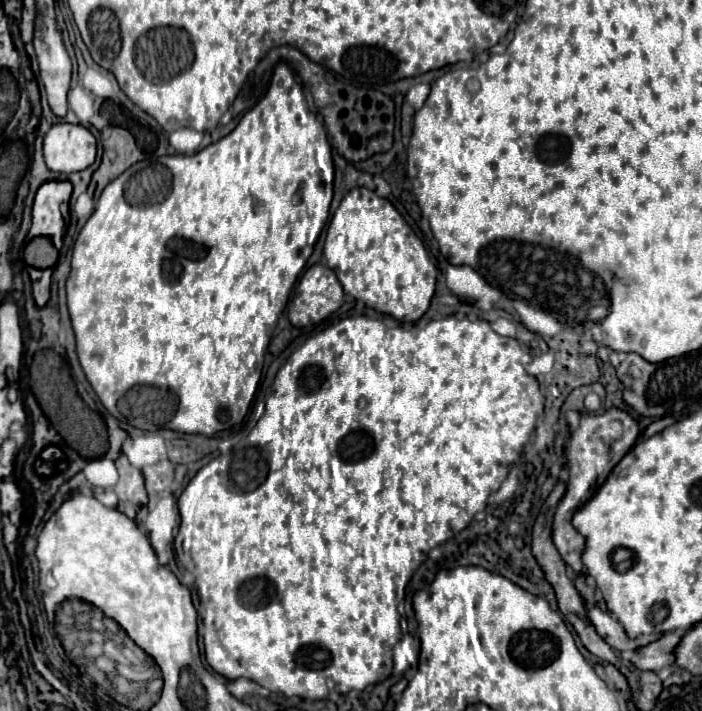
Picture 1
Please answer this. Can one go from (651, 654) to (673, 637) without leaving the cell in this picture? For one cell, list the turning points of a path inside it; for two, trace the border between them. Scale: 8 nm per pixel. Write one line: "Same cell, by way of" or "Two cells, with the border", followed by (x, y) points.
Same cell, by way of (661, 647)

